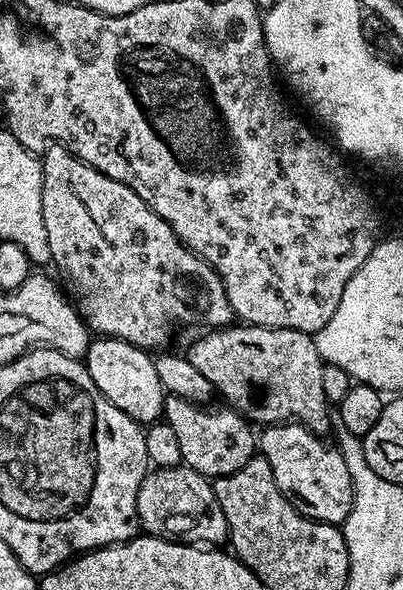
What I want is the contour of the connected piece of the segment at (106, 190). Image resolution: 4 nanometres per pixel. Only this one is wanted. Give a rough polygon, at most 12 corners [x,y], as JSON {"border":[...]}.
{"border":[[41,153],[46,248],[91,333],[162,350],[226,286],[128,186]]}

